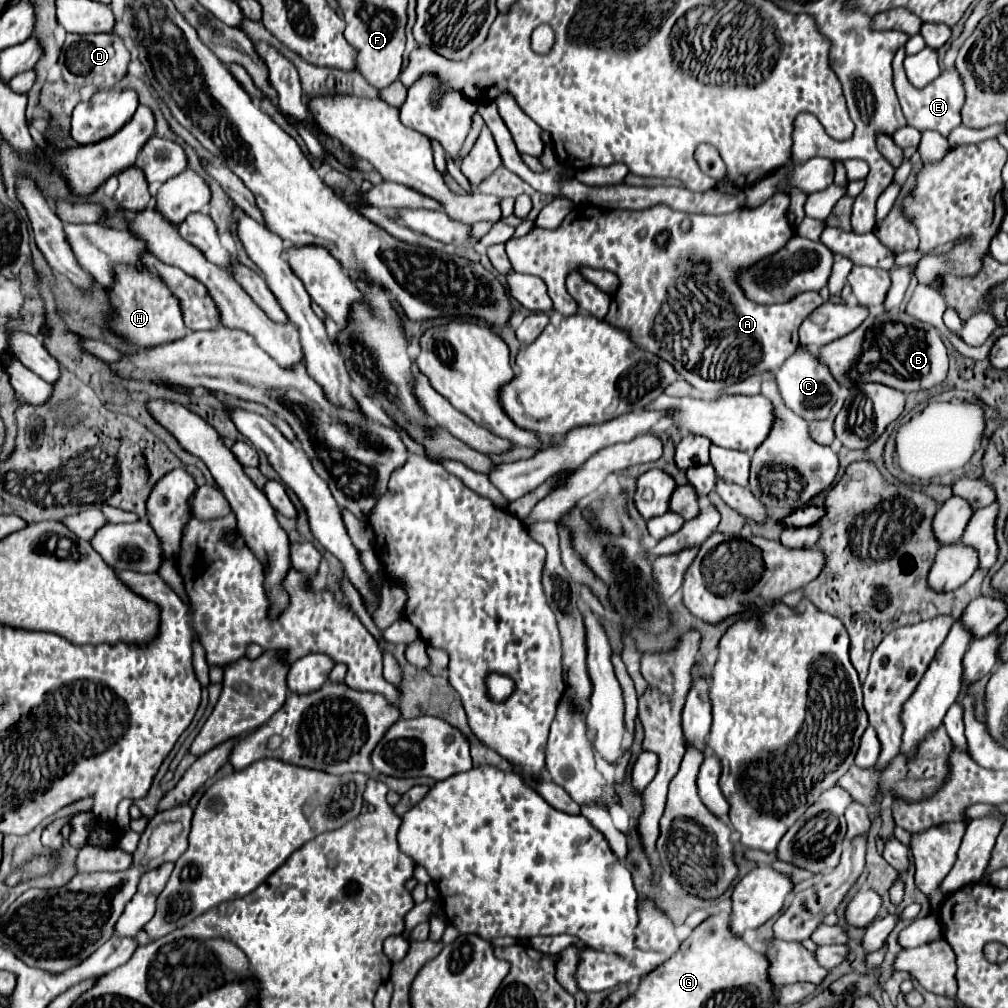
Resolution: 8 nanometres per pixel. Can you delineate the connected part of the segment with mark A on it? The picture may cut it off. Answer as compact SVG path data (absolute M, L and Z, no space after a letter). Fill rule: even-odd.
M786 167L746 189L744 207L728 213L728 217L678 213L664 203L640 211L612 209L594 217L568 213L556 229L534 227L530 233L510 239L506 253L515 272L536 275L548 285L554 311L560 311L564 317L574 315L578 309L566 291L566 273L590 267L618 275L624 289L618 289L612 297L606 321L630 331L638 347L670 361L680 377L696 391L716 395L722 387L744 381L756 373L776 371L796 351L800 323L824 303L818 291L806 291L788 303L758 305L748 301L738 283L742 271L748 271L758 261L780 251L780 247L792 239L794 227L805 217L804 203L808 194L778 191L778 181L784 179L782 173L786 173L784 169ZM680 315L684 315L686 321L694 317L702 325L702 329L698 329L702 333L684 335L682 329L694 327L692 323L684 323ZM714 329L724 331L724 335L718 337L710 333Z

